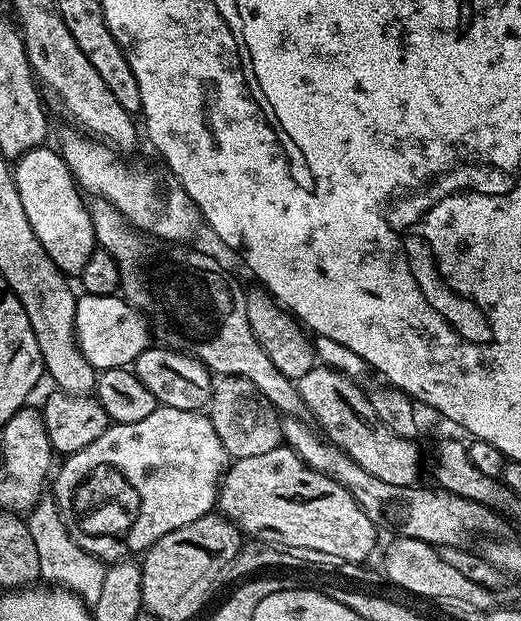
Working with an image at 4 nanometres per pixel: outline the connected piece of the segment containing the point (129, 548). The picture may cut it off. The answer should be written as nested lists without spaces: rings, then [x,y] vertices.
[[[159,406],[150,414],[147,418],[143,418],[140,422],[127,422],[126,424],[114,424],[110,423],[107,430],[103,430],[103,434],[99,434],[99,438],[95,438],[95,442],[91,442],[91,446],[83,446],[83,450],[78,452],[72,452],[71,455],[64,457],[61,469],[58,467],[57,481],[53,484],[53,492],[55,495],[55,501],[57,508],[61,515],[61,520],[66,524],[66,530],[68,530],[71,538],[75,543],[78,544],[82,550],[91,553],[93,556],[97,556],[98,559],[104,562],[116,562],[118,560],[124,560],[126,558],[132,557],[134,554],[144,554],[152,544],[159,538],[163,538],[163,534],[171,534],[171,530],[179,530],[179,526],[187,526],[187,522],[195,522],[195,518],[203,518],[204,516],[210,515],[214,511],[217,502],[217,493],[219,491],[219,485],[221,483],[221,477],[227,467],[227,457],[223,446],[219,442],[219,434],[215,434],[215,426],[209,421],[208,415],[202,414],[201,412],[188,412],[187,410],[175,410],[174,408],[166,408],[164,406]]]

